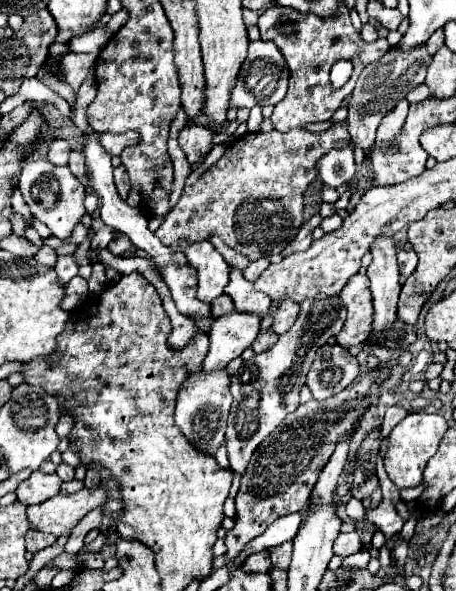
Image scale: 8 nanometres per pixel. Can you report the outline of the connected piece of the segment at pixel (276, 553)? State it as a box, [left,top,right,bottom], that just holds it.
[268,541,293,570]

